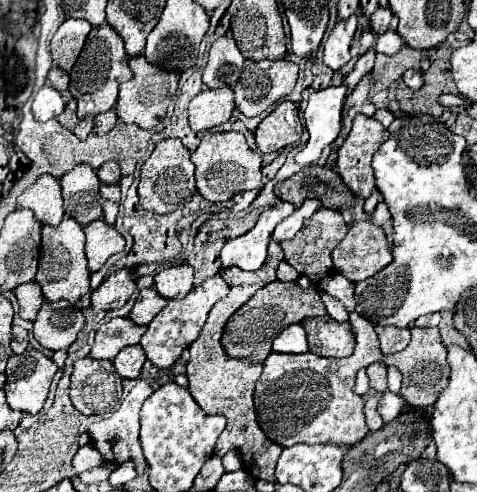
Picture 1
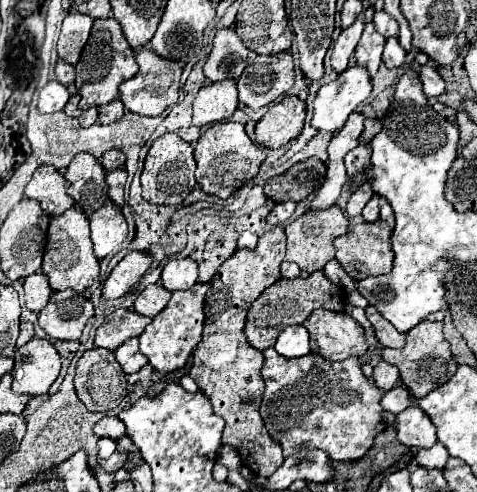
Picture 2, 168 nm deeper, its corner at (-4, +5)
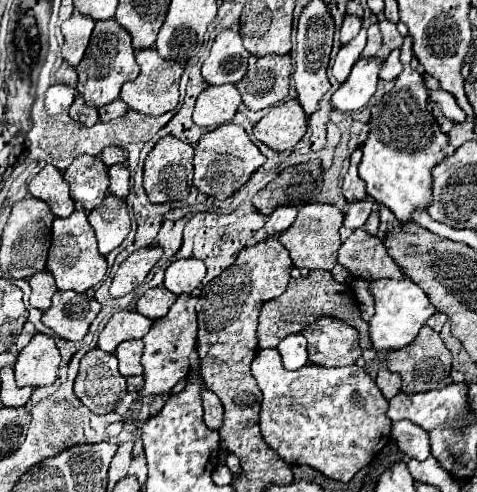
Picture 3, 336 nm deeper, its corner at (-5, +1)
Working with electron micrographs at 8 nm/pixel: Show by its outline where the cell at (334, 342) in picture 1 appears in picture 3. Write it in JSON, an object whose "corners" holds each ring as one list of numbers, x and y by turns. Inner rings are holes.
{"corners":[[321,317,303,333,309,345,309,363,323,367,353,365,361,357,359,333,333,317]]}

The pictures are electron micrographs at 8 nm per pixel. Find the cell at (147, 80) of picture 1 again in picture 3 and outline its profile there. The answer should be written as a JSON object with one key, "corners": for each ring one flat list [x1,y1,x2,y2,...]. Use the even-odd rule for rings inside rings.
{"corners":[[141,49,137,51,137,63,141,67,141,73,135,81,129,81,121,89,121,99,135,111,145,115,163,115,167,111,173,111,179,103,179,79,183,73,183,67,177,61,161,59,155,49]]}

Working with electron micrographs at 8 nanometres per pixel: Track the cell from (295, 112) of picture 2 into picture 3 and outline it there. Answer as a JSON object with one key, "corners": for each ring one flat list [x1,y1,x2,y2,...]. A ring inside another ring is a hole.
{"corners":[[297,99,271,107,269,113,253,127,253,135,273,151,287,151,295,147,305,131,307,115,303,113,303,107,297,103]]}

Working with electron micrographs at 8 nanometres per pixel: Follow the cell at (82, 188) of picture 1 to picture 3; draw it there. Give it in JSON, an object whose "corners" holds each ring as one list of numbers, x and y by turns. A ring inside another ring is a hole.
{"corners":[[79,155,63,171,65,181,71,185,71,199,85,211,93,211,101,205,109,187,109,173,101,157]]}

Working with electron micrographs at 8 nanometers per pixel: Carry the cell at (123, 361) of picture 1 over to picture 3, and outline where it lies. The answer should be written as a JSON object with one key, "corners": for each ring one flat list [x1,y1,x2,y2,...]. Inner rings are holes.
{"corners":[[123,341,123,343,115,349,115,355,117,355,117,359,119,359,119,373,121,373,123,377,143,375,141,351,143,351,143,341]]}

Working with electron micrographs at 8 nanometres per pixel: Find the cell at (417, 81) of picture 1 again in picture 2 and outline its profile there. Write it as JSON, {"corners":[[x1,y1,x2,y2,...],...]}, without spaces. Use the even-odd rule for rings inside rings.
{"corners":[[422,65,418,69,418,75,420,75,420,81,422,81,424,93,428,97,438,97,438,95,444,93,444,79,436,73,436,69,432,65]]}

